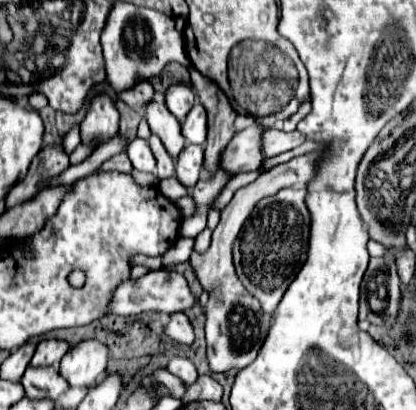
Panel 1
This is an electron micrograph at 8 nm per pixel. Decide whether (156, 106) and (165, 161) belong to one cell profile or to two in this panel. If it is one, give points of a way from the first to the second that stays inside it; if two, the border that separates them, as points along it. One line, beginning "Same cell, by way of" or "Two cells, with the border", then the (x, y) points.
Two cells, with the border (152, 134), (157, 135), (162, 140), (162, 143), (164, 144), (166, 151), (175, 160)

